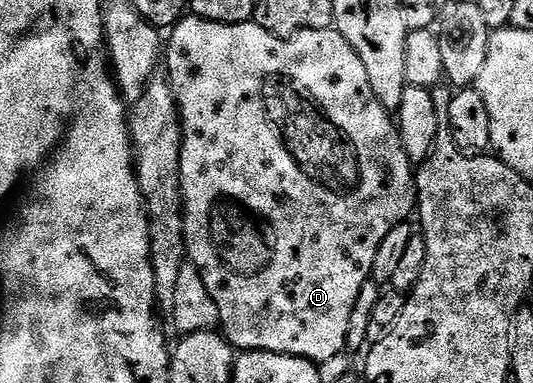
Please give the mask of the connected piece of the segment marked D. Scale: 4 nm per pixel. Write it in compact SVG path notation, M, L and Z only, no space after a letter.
M185 17L171 28L169 37L166 39L166 67L168 72L166 78L168 84L172 86L172 92L176 98L176 103L180 106L180 124L184 130L184 144L182 145L182 157L180 158L180 191L184 195L184 246L187 258L191 266L197 267L200 271L202 281L206 281L206 289L218 305L218 324L219 330L225 339L232 344L233 348L245 351L269 351L279 355L299 355L302 359L310 359L317 365L324 365L327 359L335 357L339 351L343 352L346 348L346 333L350 329L350 313L354 313L354 301L358 301L358 293L362 293L362 285L366 285L372 278L372 266L374 257L378 257L378 245L386 241L386 233L394 229L398 224L405 222L417 210L416 177L414 174L414 164L406 157L406 149L402 149L402 141L397 124L393 116L385 110L382 104L374 97L370 89L370 81L366 77L366 69L362 66L362 61L358 53L342 37L339 31L323 27L311 32L312 47L308 43L299 43L301 40L296 37L281 37L272 35L266 29L262 29L255 23L212 23L208 19L197 19L195 17Z

